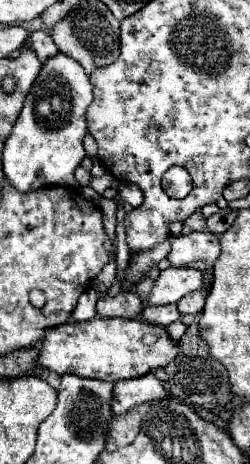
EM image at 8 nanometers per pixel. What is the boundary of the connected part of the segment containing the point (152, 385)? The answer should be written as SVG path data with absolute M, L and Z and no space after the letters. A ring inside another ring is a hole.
M150 372L132 380L120 380L114 384L114 398L112 398L112 412L126 414L138 404L156 402L156 400L170 400L174 398L168 390L164 390L162 382Z

